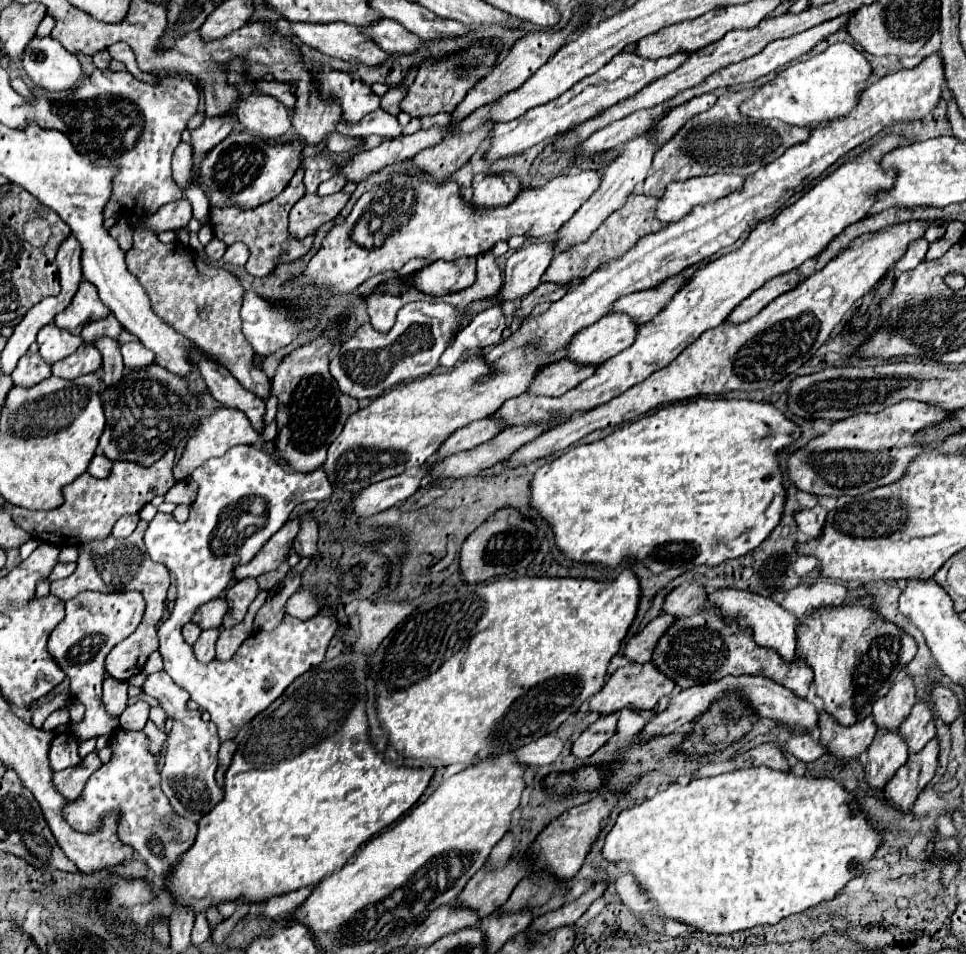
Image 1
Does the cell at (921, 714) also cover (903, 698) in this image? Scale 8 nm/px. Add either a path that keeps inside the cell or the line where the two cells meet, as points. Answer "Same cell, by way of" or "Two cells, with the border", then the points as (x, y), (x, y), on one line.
Two cells, with the border (899, 729), (900, 725), (902, 724), (902, 721), (904, 721), (904, 719), (908, 717), (909, 712), (912, 710), (912, 707), (915, 707), (917, 700)

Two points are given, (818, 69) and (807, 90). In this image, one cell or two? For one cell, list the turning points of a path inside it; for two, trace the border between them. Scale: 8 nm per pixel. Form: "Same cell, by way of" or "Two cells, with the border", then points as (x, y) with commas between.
Same cell, by way of (811, 80)

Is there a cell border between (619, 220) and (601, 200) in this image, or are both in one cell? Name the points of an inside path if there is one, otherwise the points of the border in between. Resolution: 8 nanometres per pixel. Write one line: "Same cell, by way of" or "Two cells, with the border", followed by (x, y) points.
Two cells, with the border (555, 254), (566, 252), (573, 244), (580, 244), (588, 240), (592, 233), (599, 229), (600, 225), (617, 208), (622, 207), (625, 200), (637, 190)

